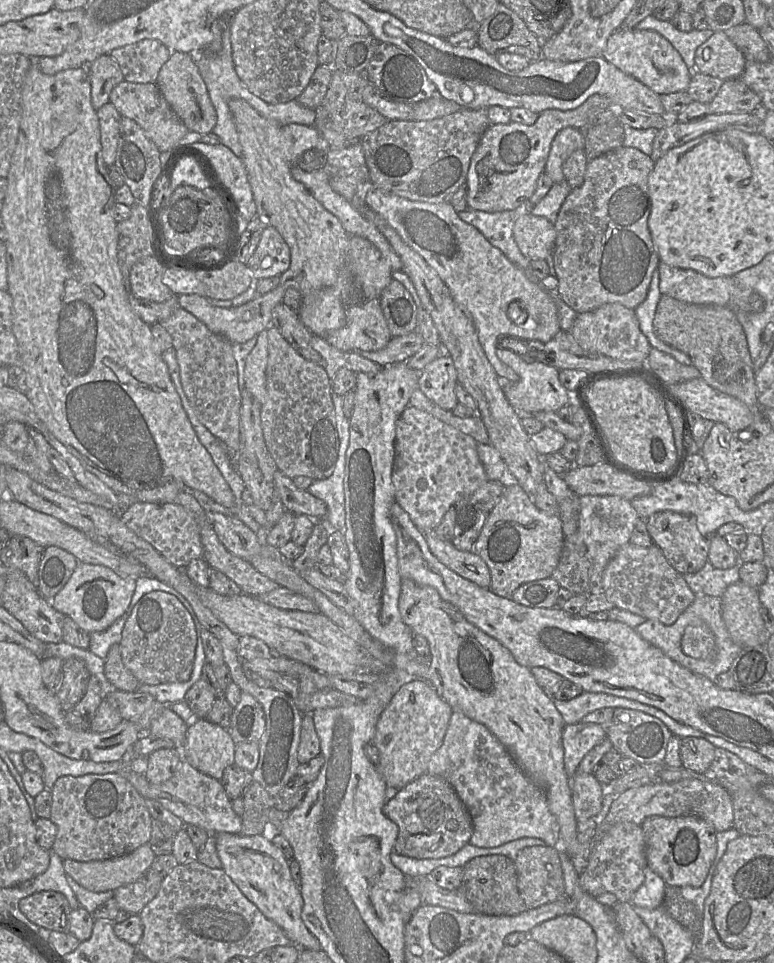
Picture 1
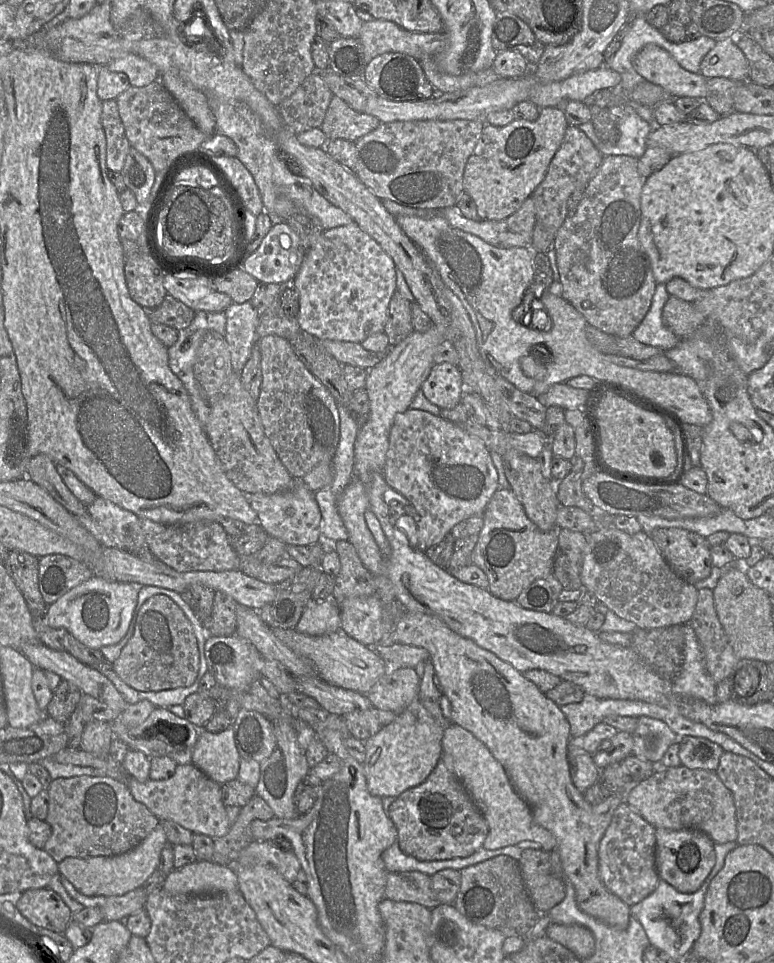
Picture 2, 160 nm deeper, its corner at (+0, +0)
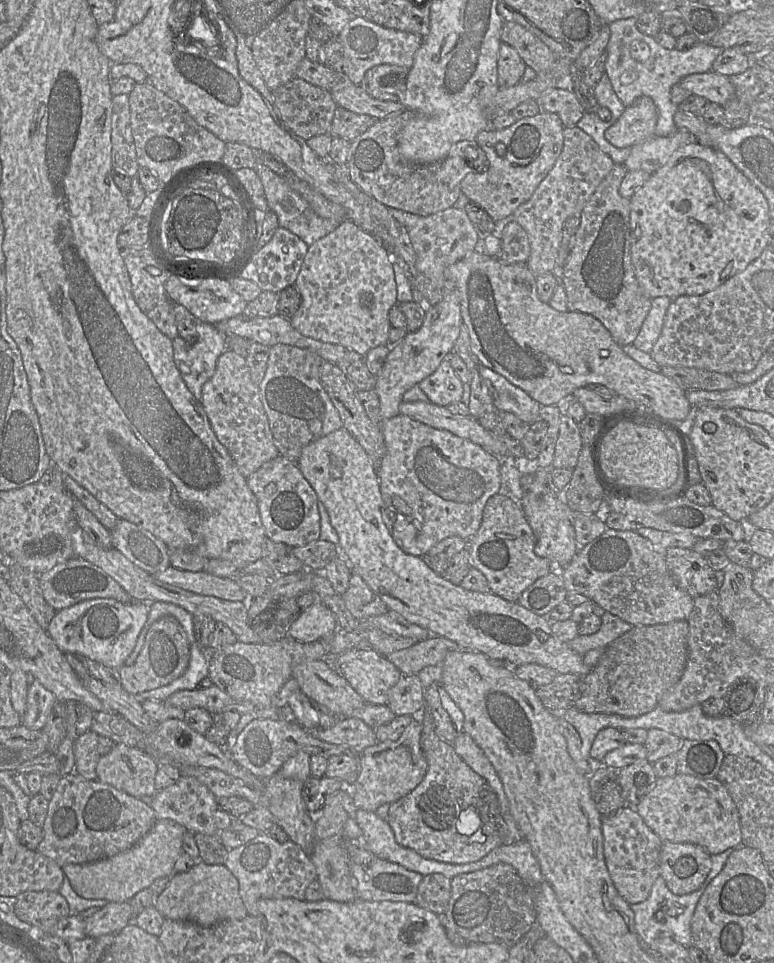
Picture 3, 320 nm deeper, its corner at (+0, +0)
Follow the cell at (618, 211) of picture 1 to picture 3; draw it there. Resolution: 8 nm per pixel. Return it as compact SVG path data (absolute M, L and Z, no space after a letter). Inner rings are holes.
M615 164L584 206L562 278L568 311L598 319L621 347L633 344L652 302L636 278L631 259L630 200L619 193L627 172L623 164Z

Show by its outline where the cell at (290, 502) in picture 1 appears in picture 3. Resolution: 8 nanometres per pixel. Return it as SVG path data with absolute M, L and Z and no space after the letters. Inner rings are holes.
M225 350L217 361L213 376L202 387L201 404L217 439L227 449L243 477L248 479L264 463L280 455L273 442L259 386L253 383L243 356Z

